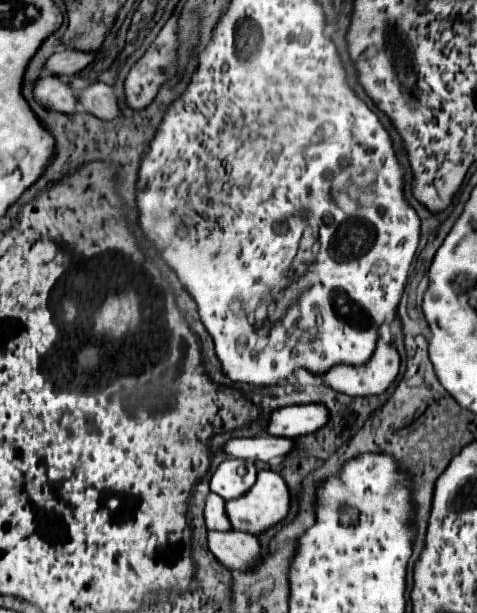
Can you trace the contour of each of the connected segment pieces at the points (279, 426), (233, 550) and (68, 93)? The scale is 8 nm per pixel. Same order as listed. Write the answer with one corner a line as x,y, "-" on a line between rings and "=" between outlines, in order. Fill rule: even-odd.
292,405
272,413
268,423
268,433
278,437
302,437
322,429
330,419
330,413
324,405
=
208,531
208,549
228,569
238,571
260,559
260,543
254,535
242,531
=
58,75
42,77
36,83
34,95
36,95
38,103
48,109
62,111
62,113
76,113
78,97
72,91
72,87
66,81
62,81

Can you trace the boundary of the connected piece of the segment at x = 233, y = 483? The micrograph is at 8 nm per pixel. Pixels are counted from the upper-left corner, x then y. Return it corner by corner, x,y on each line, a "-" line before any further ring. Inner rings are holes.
226,459
218,469
216,473
212,475
212,481
210,481
210,489
212,493
224,497
226,501
228,499
238,499
242,495
246,495
254,483
256,483
256,467
252,463
248,463
248,473
242,477
238,475
238,467
244,465
242,459

